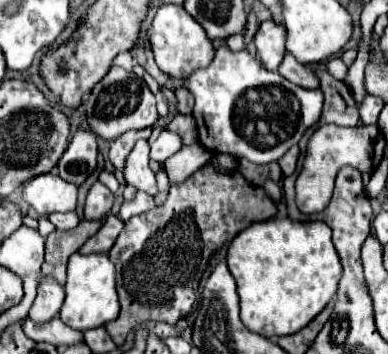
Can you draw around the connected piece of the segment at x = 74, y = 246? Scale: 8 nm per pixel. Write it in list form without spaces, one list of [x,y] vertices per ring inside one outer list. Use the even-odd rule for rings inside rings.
[[[81,220],[77,228],[73,230],[53,230],[47,236],[45,242],[45,264],[43,264],[43,276],[55,278],[61,286],[65,284],[65,268],[71,254],[75,254],[87,238],[91,238],[99,228],[101,220]]]

